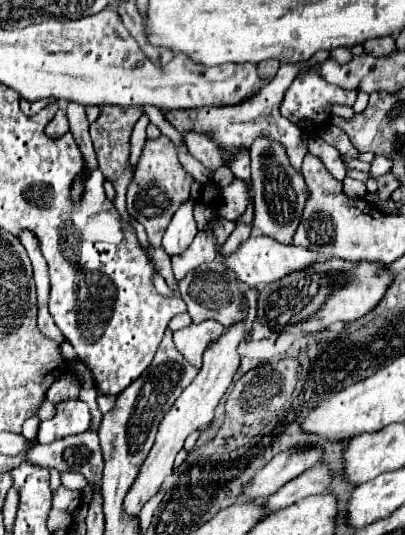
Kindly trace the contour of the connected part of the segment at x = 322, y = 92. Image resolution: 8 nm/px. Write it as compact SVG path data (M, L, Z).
M298 74L288 88L280 110L282 116L294 124L310 120L316 128L322 128L328 124L330 108L334 104L354 106L356 96L358 92L338 90L338 86L322 82L318 74Z

